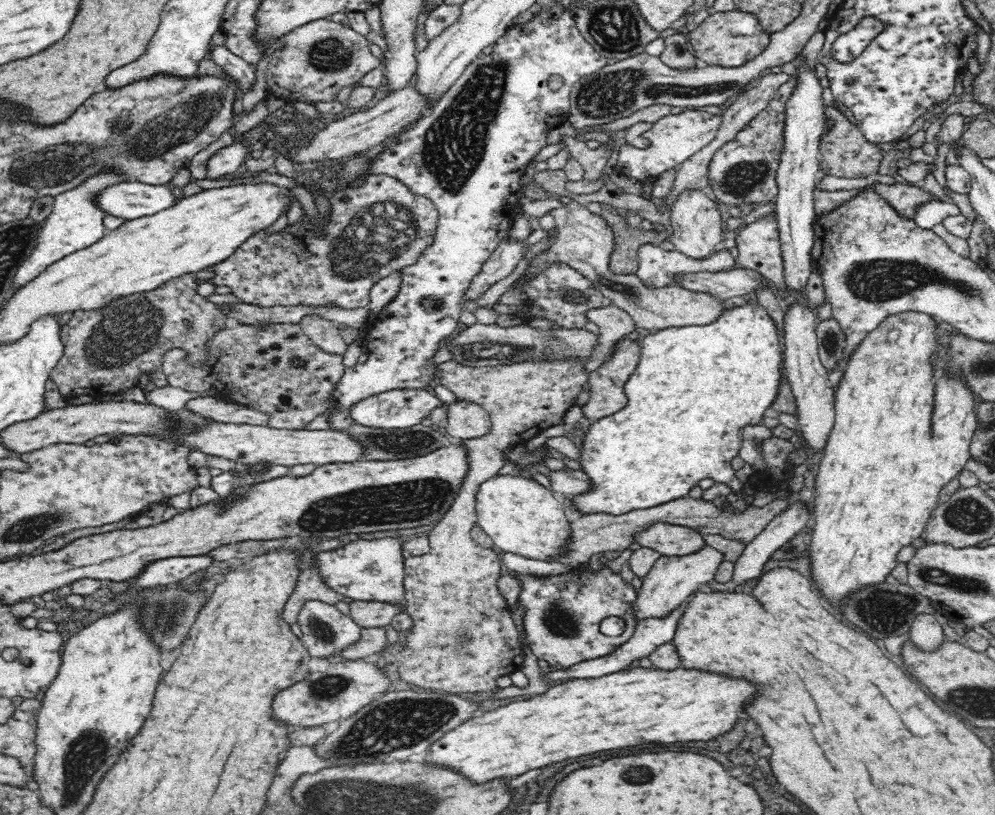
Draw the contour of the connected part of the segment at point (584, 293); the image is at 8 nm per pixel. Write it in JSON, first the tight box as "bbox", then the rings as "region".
{"bbox":[519,262,608,329],"region":[[[553,262],[545,272],[539,273],[536,277],[524,276],[519,286],[528,294],[528,305],[536,304],[544,310],[545,316],[541,318],[547,318],[566,329],[584,329],[588,322],[587,312],[608,304],[605,296],[588,278],[564,262]]]}

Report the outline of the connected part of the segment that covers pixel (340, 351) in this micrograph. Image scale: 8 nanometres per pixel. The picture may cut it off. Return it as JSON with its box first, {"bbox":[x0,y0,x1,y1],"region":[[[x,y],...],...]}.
{"bbox":[299,314,348,355],"region":[[[307,314],[299,322],[303,333],[312,343],[329,354],[344,355],[348,345],[342,339],[338,324],[318,314]]]}

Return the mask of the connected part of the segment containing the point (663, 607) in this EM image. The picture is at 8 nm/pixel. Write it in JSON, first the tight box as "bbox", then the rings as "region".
{"bbox":[632,544,724,623],"region":[[[708,544],[698,552],[686,556],[661,555],[642,579],[642,586],[639,586],[636,600],[632,603],[636,623],[644,618],[668,616],[674,608],[686,603],[696,591],[705,587],[714,578],[719,564],[724,560],[724,555]]]}

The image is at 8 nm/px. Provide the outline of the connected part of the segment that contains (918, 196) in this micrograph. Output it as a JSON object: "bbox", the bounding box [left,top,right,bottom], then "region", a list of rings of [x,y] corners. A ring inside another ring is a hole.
{"bbox":[874,182,937,220],"region":[[[898,182],[888,185],[875,183],[874,191],[880,193],[892,208],[896,209],[905,220],[914,220],[916,206],[926,204],[930,199],[937,199],[930,191],[923,190],[919,184],[904,185]]]}

